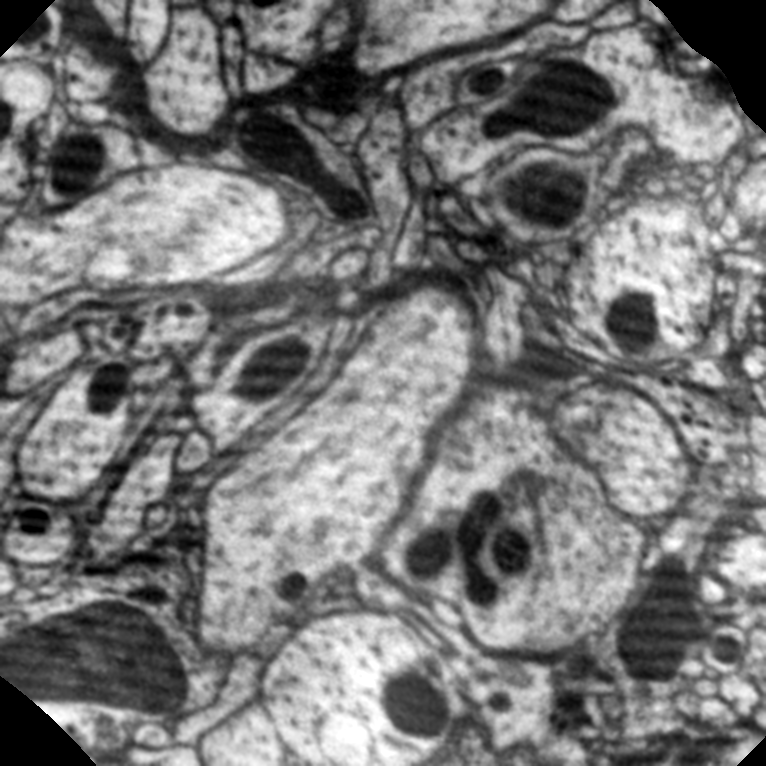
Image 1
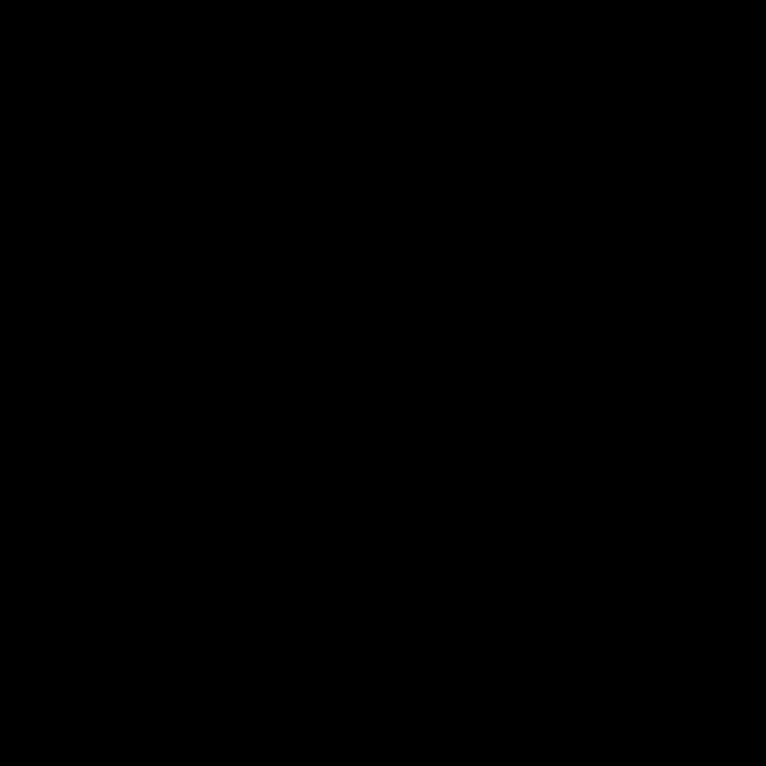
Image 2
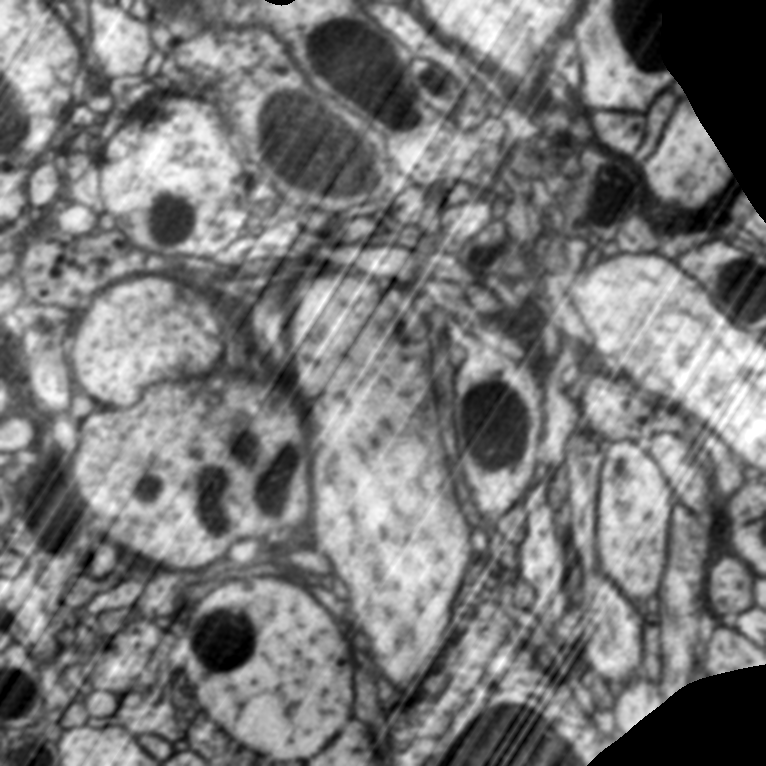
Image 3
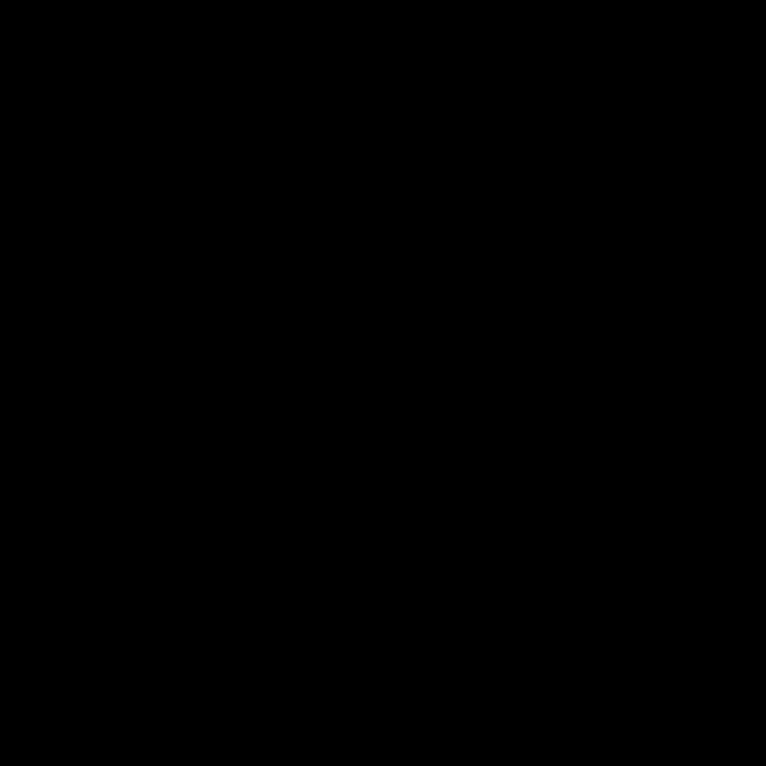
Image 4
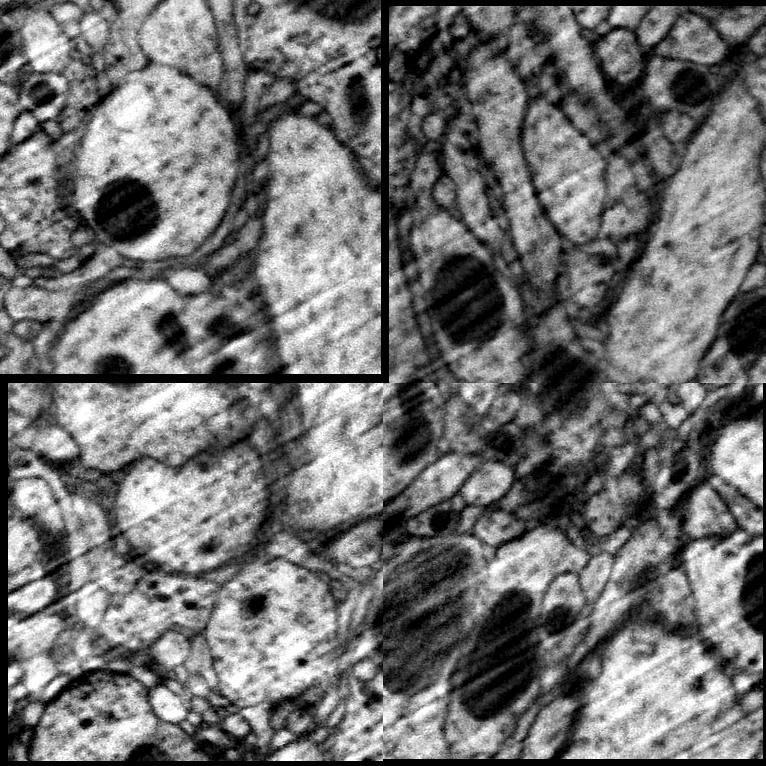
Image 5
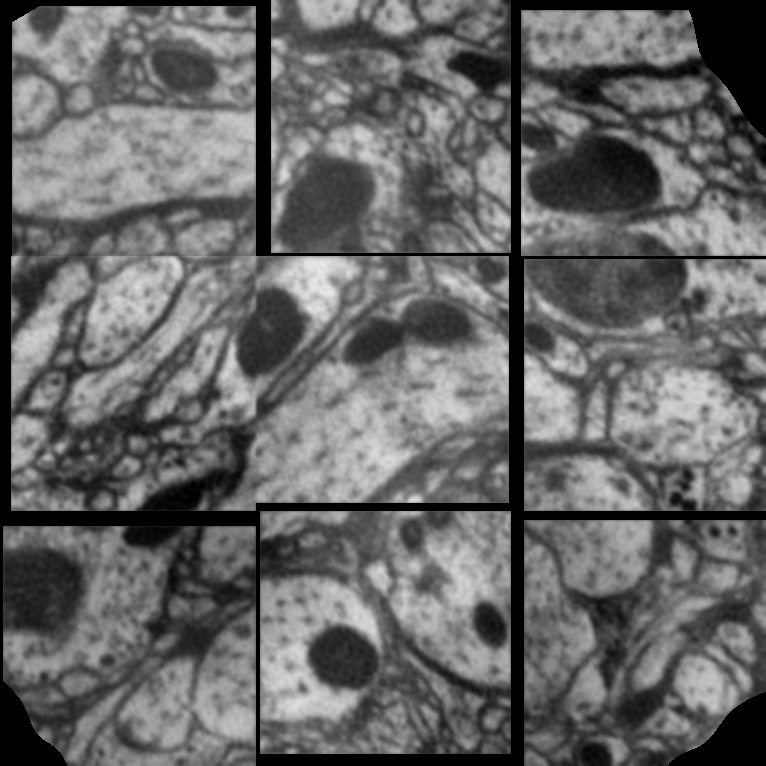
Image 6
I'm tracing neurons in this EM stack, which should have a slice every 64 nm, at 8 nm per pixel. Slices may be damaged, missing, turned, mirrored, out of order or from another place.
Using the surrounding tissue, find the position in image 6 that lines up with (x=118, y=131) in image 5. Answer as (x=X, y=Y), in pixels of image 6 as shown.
(x=270, y=693)

